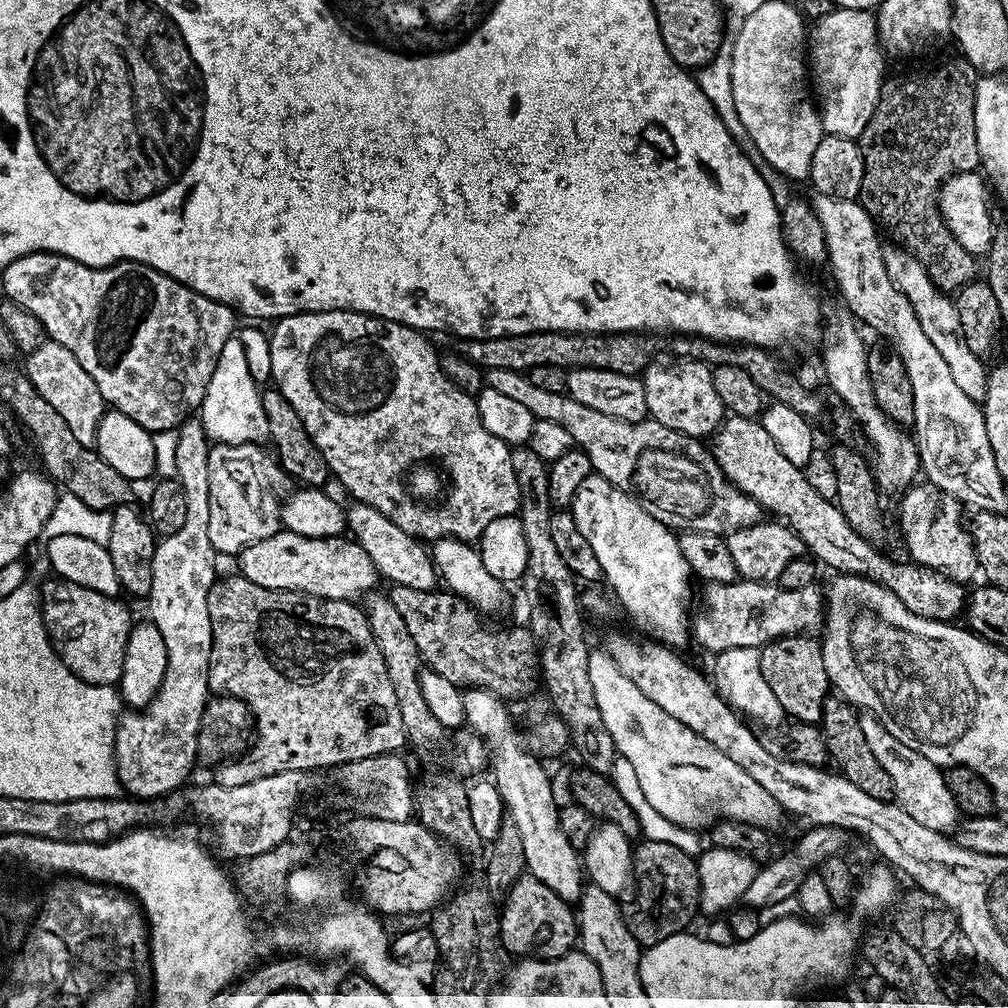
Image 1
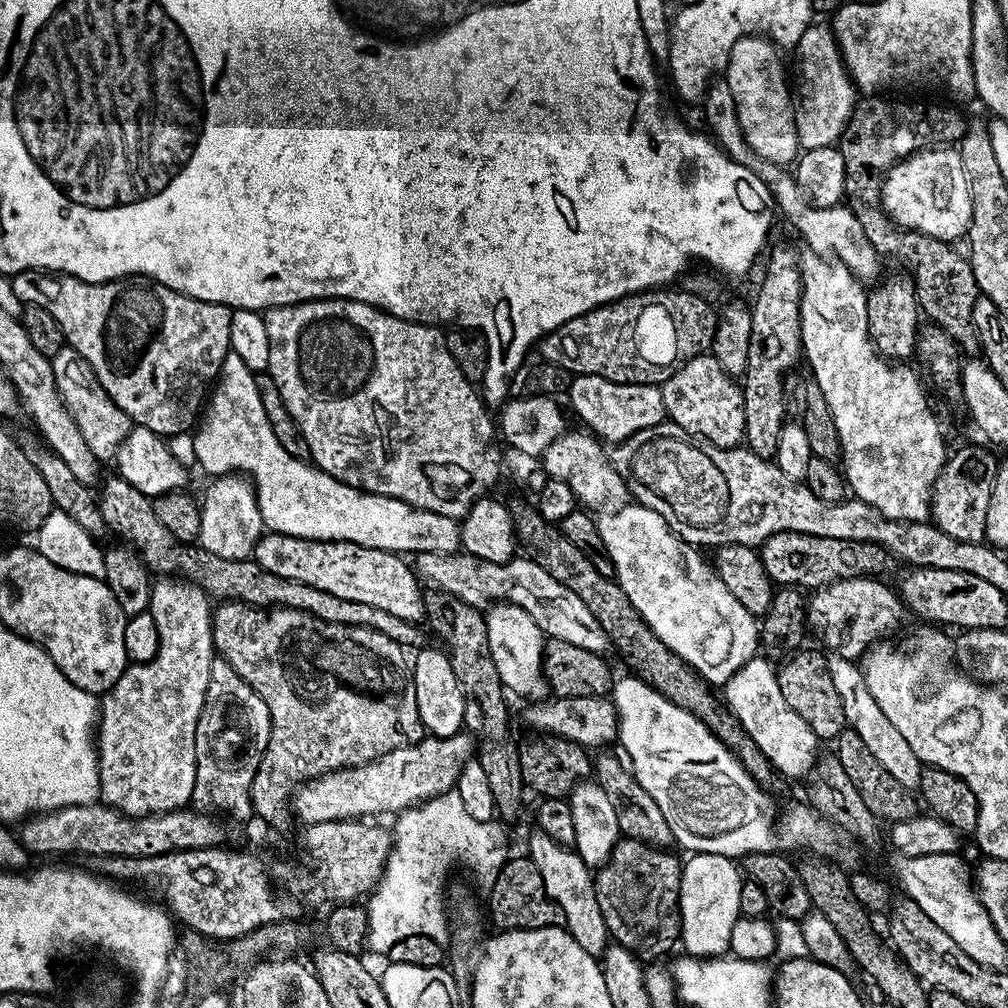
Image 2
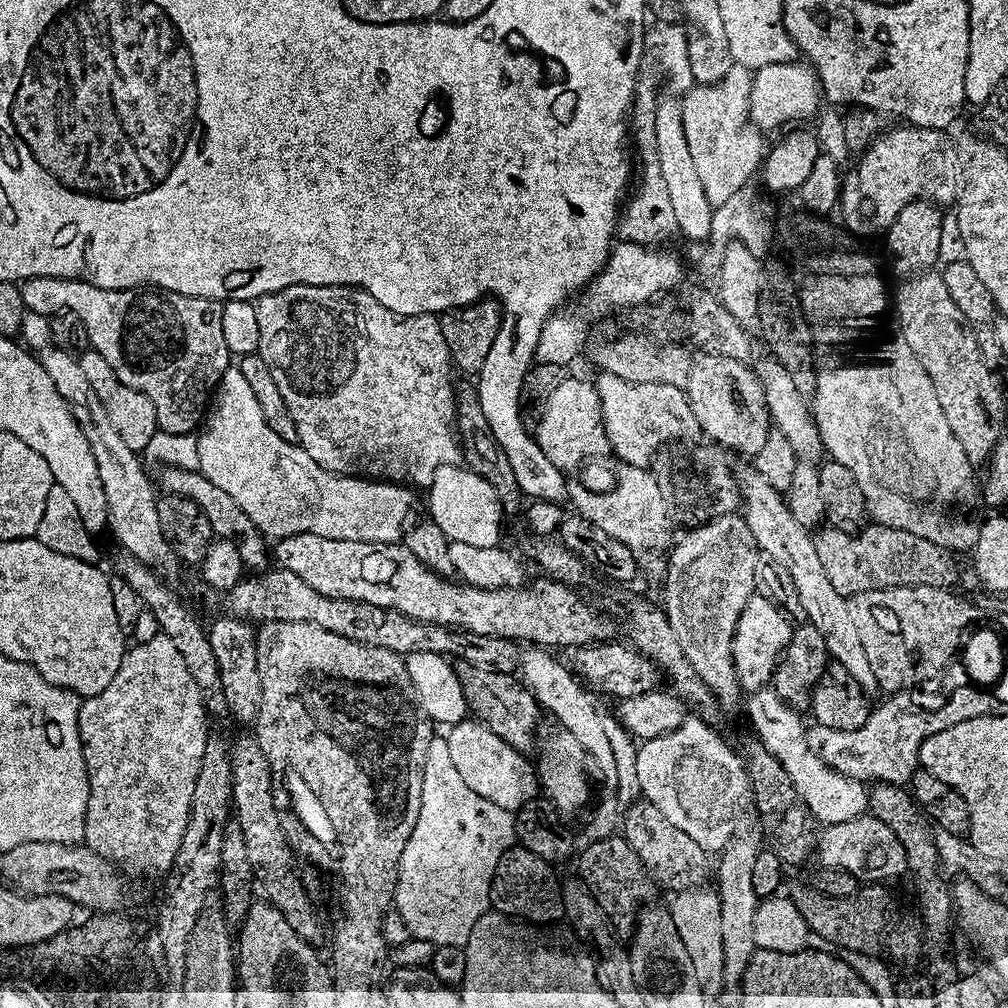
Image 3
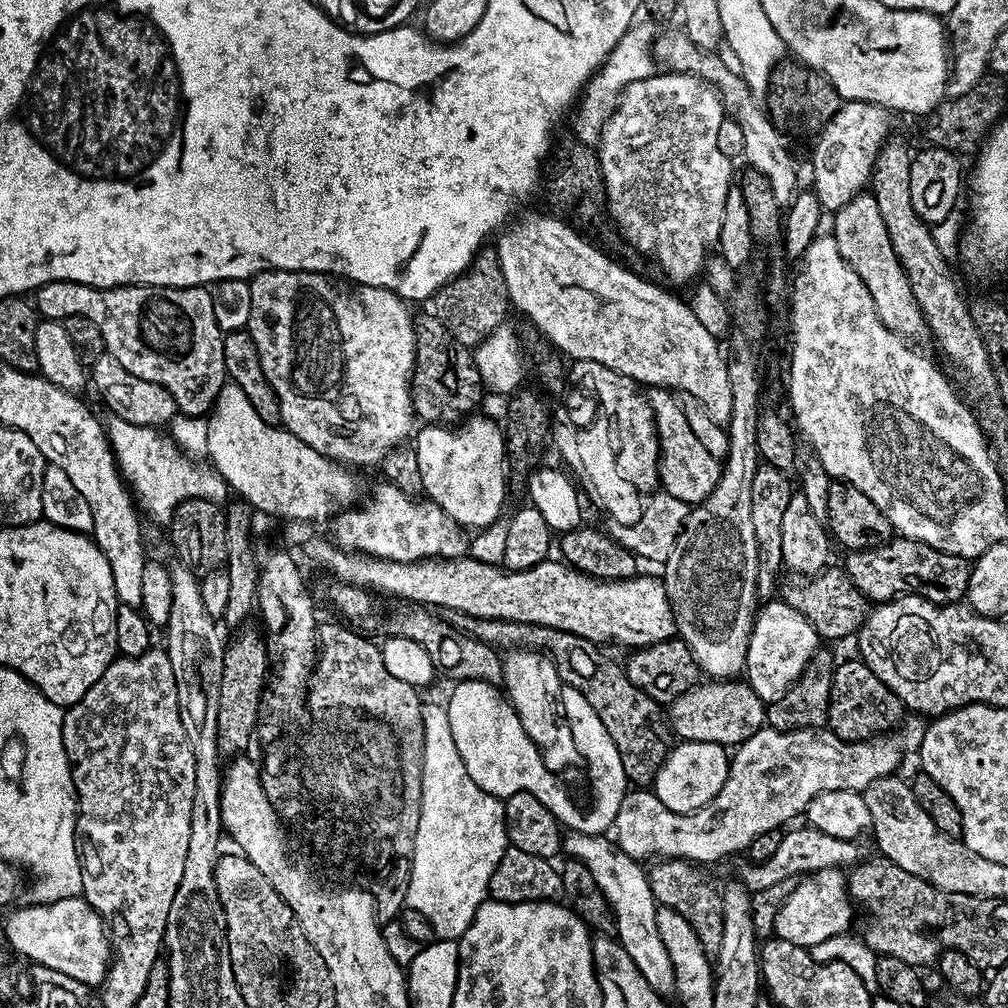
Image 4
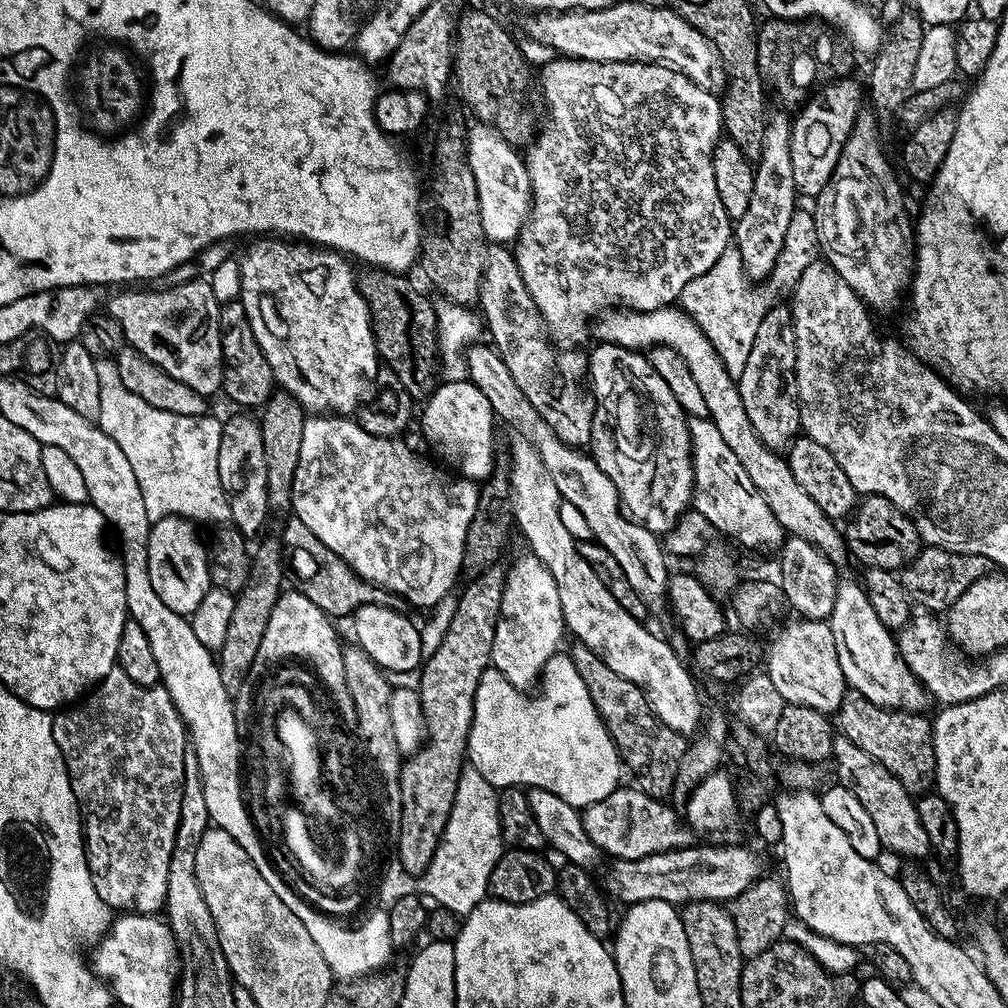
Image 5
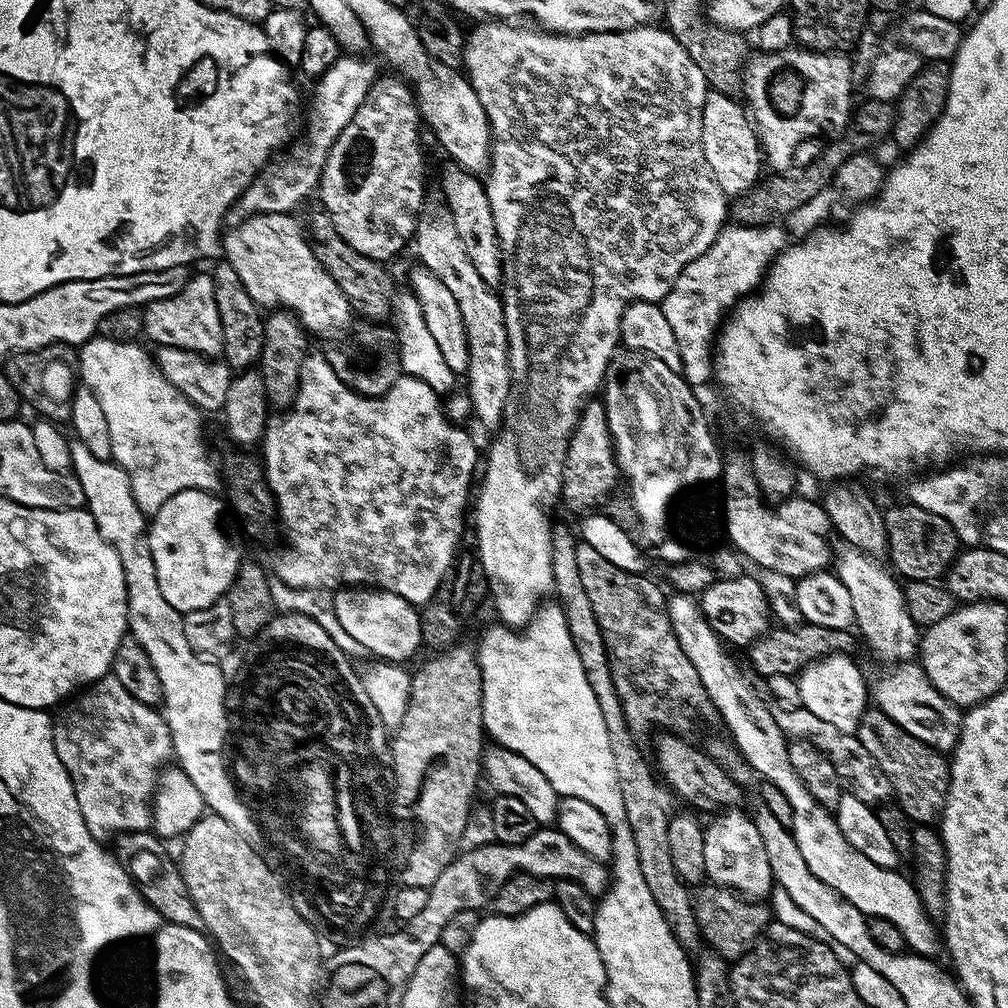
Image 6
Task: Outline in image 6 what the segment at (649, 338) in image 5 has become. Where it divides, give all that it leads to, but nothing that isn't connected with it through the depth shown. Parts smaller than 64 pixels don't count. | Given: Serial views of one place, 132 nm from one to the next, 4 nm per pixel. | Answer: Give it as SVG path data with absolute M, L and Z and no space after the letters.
M851 546L837 547L834 552L834 573L850 594L855 627L860 628L869 650L893 666L911 661L917 655L922 632L906 610L903 587L878 564L873 557Z

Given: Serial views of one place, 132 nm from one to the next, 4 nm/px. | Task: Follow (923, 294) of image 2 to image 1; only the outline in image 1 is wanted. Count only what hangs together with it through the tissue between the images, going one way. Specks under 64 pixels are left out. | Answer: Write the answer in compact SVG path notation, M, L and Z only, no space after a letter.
M959 54L953 56L953 60L944 60L941 64L936 64L933 68L926 69L925 72L912 72L909 76L889 75L885 79L884 85L880 87L880 97L878 98L876 109L870 118L870 122L866 122L866 130L862 130L862 134L858 137L862 158L864 159L864 177L862 178L861 190L858 197L860 205L878 221L881 229L892 228L893 234L901 240L897 241L907 251L911 252L914 258L918 258L918 262L922 262L922 266L930 274L934 286L945 294L959 292L962 286L966 286L969 281L977 279L978 276L978 272L976 272L976 264L978 264L977 257L970 255L966 250L966 246L962 246L962 242L958 242L958 238L954 238L954 234L950 234L950 230L940 213L938 203L938 193L945 180L948 180L951 176L958 175L959 172L974 172L981 167L978 134L974 130L974 94L976 93L978 73L975 66L969 60L964 59Z

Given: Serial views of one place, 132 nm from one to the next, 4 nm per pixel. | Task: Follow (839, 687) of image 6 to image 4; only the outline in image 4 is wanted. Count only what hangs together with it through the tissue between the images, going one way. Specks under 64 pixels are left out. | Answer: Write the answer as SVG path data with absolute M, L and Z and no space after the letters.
M773 598L763 607L755 613L752 632L748 635L746 681L762 700L771 702L808 669L822 639L810 621L783 599Z

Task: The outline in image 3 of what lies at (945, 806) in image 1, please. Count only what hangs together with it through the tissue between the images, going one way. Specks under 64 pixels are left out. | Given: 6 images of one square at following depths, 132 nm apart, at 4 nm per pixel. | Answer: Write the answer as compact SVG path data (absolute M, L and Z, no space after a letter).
M745 466L741 470L740 476L738 472L738 492L739 495L744 495L742 515L751 533L754 534L754 542L757 543L759 551L765 557L789 576L793 590L798 596L798 601L802 604L807 623L812 624L814 630L818 630L818 634L822 634L822 638L826 638L826 650L829 657L835 663L846 666L846 670L850 670L854 682L858 682L858 686L865 694L872 694L872 691L877 691L878 685L874 678L874 670L870 670L870 658L866 658L866 650L862 650L862 642L858 638L858 630L855 628L854 622L848 613L848 600L842 594L838 594L838 590L834 590L834 586L830 586L830 577L827 576L826 570L822 567L822 562L818 559L816 542L810 535L809 529L794 520L793 514L788 509L785 497L776 492L774 486L770 486L770 482L766 482L766 478L762 478L762 474L758 474L756 468Z

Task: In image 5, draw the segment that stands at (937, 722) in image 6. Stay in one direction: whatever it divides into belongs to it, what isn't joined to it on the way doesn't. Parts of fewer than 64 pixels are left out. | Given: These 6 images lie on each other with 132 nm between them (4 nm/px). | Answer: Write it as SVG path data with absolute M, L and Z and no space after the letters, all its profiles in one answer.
M844 576L837 581L834 608L828 623L845 685L876 706L919 715L927 713L929 706L932 706L931 696L901 658L891 629L878 618L863 585L857 579Z

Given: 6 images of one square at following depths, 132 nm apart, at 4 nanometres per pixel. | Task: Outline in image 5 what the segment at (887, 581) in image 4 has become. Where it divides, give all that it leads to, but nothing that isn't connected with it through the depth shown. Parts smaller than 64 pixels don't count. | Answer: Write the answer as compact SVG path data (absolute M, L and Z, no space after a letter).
M924 546L899 573L900 585L913 605L920 607L921 604L924 607L921 609L940 614L954 602L958 602L958 598L962 598L962 594L966 594L966 590L970 590L970 586L974 586L978 578L989 575L993 568L990 558L982 558L982 554L962 554L945 548Z

